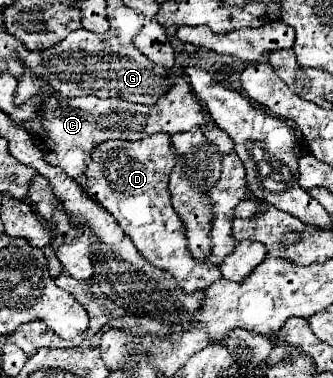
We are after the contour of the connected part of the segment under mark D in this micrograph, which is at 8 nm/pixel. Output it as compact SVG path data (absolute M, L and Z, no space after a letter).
M165 133L149 135L137 143L109 139L95 145L91 163L83 173L83 187L97 203L109 209L119 227L133 239L135 247L139 253L143 253L143 257L147 257L149 263L173 273L179 287L185 293L191 293L221 279L221 271L211 263L195 263L195 259L189 255L185 227L171 207L171 195L167 189L173 165L173 145Z

